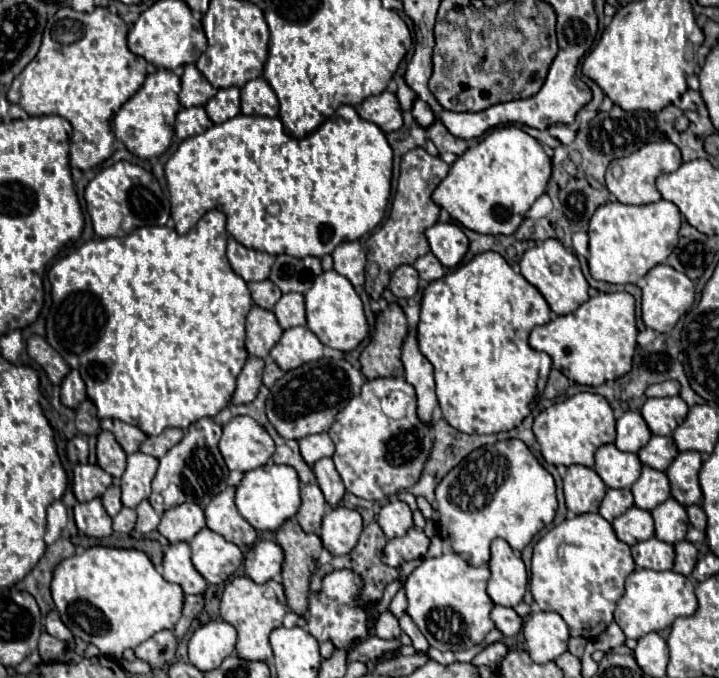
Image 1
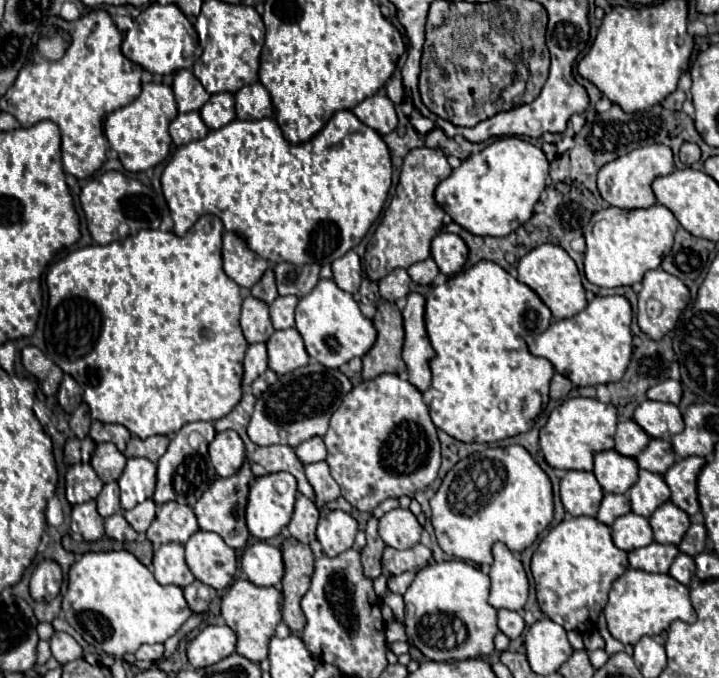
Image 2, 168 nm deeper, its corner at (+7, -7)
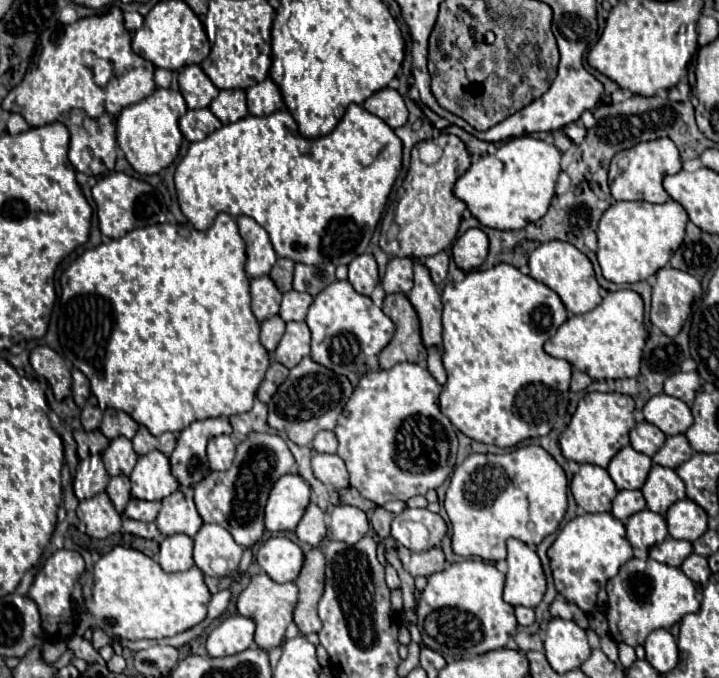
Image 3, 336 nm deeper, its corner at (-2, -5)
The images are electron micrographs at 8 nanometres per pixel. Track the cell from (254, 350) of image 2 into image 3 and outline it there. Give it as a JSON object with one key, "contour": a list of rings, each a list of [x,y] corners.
{"contour":[[[278,315],[262,323],[260,343],[264,345],[264,349],[266,349],[270,355],[274,355],[274,351],[276,351],[276,347],[278,347],[278,343],[280,343],[280,339],[282,339],[282,335],[284,335],[284,327],[286,327],[286,323],[284,323],[284,321],[280,321],[280,317],[278,317]]]}

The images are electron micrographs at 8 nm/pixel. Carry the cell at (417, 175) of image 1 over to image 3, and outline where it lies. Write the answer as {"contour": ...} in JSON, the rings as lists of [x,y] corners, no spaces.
{"contour":[[[448,133],[434,139],[434,143],[438,143],[444,151],[440,161],[434,165],[426,165],[420,161],[418,149],[412,149],[408,175],[396,193],[396,203],[392,205],[394,223],[400,227],[396,235],[400,247],[398,257],[408,257],[414,261],[420,261],[424,257],[448,249],[458,233],[462,211],[466,209],[466,205],[452,195],[452,185],[470,167],[470,155],[466,151],[466,145],[456,135],[448,135]]]}

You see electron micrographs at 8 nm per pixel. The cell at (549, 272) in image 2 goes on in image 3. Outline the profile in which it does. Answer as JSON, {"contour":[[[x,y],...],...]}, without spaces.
{"contour":[[[548,241],[548,243],[540,245],[538,249],[532,251],[532,255],[528,259],[528,267],[530,267],[530,277],[548,285],[552,291],[556,291],[570,313],[582,315],[582,313],[592,311],[600,303],[600,293],[598,293],[600,285],[596,281],[592,263],[572,243]]]}

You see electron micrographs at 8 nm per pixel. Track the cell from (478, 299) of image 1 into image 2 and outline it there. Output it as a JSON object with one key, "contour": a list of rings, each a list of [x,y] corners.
{"contour":[[[479,261],[471,269],[461,271],[457,275],[453,275],[451,279],[447,279],[447,283],[431,287],[431,291],[425,295],[425,299],[427,299],[427,305],[425,305],[425,325],[427,325],[427,333],[429,333],[429,339],[431,339],[431,345],[433,345],[435,353],[437,353],[435,359],[431,359],[431,371],[433,371],[433,387],[437,389],[439,395],[435,395],[435,399],[429,405],[431,419],[437,425],[437,429],[443,429],[447,435],[451,435],[451,437],[455,437],[457,441],[463,441],[463,443],[497,443],[501,439],[507,439],[507,437],[513,437],[513,435],[529,431],[533,427],[533,421],[537,419],[537,415],[543,411],[543,405],[547,405],[547,401],[549,401],[549,381],[551,381],[555,369],[551,367],[551,363],[547,363],[547,359],[539,359],[539,357],[529,353],[525,337],[529,333],[531,335],[533,333],[539,335],[539,333],[543,333],[549,327],[549,323],[553,319],[549,307],[539,299],[539,295],[531,287],[527,287],[521,281],[517,281],[503,267],[499,267],[497,263],[491,263],[491,261]]]}

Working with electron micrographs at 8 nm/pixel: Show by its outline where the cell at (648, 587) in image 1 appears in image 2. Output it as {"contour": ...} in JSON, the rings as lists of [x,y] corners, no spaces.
{"contour":[[[629,567],[609,591],[609,601],[603,609],[607,619],[607,629],[611,637],[621,641],[623,645],[635,645],[643,635],[659,635],[673,621],[693,623],[697,619],[695,609],[689,601],[689,589],[681,585],[671,575],[663,573],[647,573],[641,569]]]}

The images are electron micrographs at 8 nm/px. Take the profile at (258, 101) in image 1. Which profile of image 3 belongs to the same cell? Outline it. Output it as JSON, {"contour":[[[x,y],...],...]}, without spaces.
{"contour":[[[272,79],[252,85],[246,91],[246,97],[248,97],[250,115],[272,115],[284,107],[280,89]]]}

